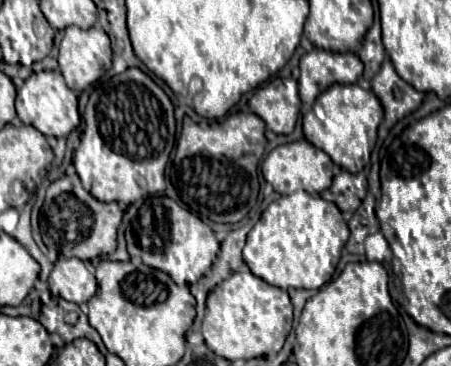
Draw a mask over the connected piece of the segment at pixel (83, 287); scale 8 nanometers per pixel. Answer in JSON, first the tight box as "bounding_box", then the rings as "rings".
{"bounding_box":[49,259,97,303],"rings":[[[59,259],[49,275],[49,289],[53,295],[71,303],[85,303],[97,291],[95,275],[85,267],[81,259]]]}

